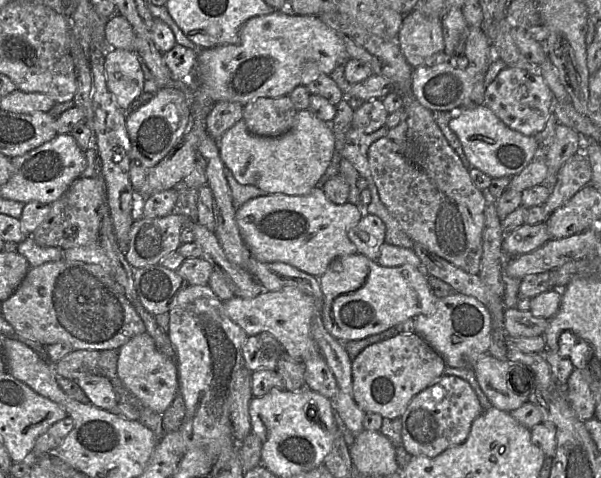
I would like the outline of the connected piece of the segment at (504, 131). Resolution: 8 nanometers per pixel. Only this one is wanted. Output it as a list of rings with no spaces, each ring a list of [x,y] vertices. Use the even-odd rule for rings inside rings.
[[[484,105],[459,112],[449,121],[449,128],[458,137],[471,166],[492,179],[519,174],[539,155],[539,146],[533,136],[510,129]]]

